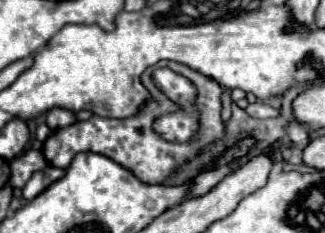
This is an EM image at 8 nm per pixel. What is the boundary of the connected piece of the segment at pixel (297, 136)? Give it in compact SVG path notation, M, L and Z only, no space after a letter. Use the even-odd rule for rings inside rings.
M289 124L289 126L287 126L287 130L291 132L291 134L289 134L289 138L295 142L297 150L301 150L301 152L303 152L303 146L307 144L307 138L309 138L309 136L307 136L307 132L309 132L309 130L307 130L307 128L301 128L299 124Z

